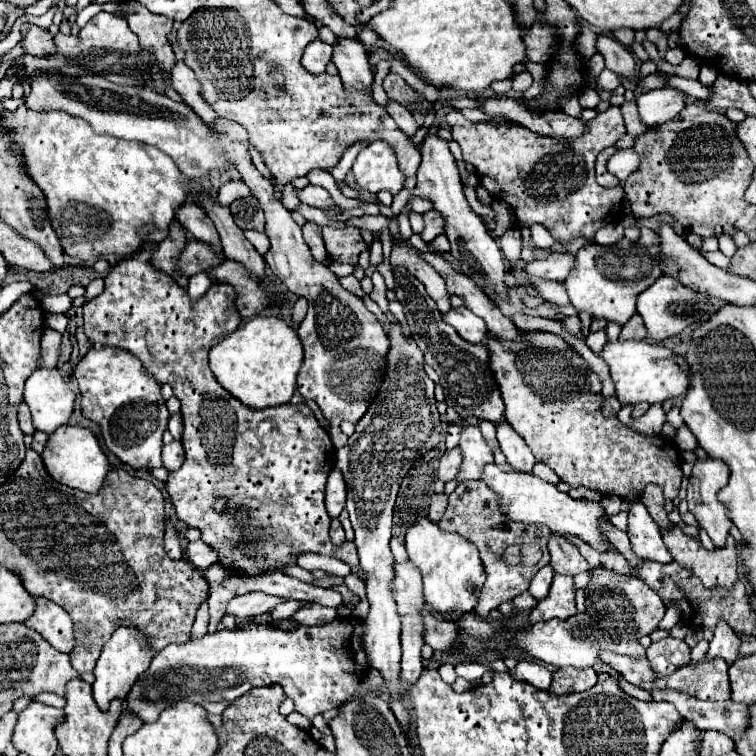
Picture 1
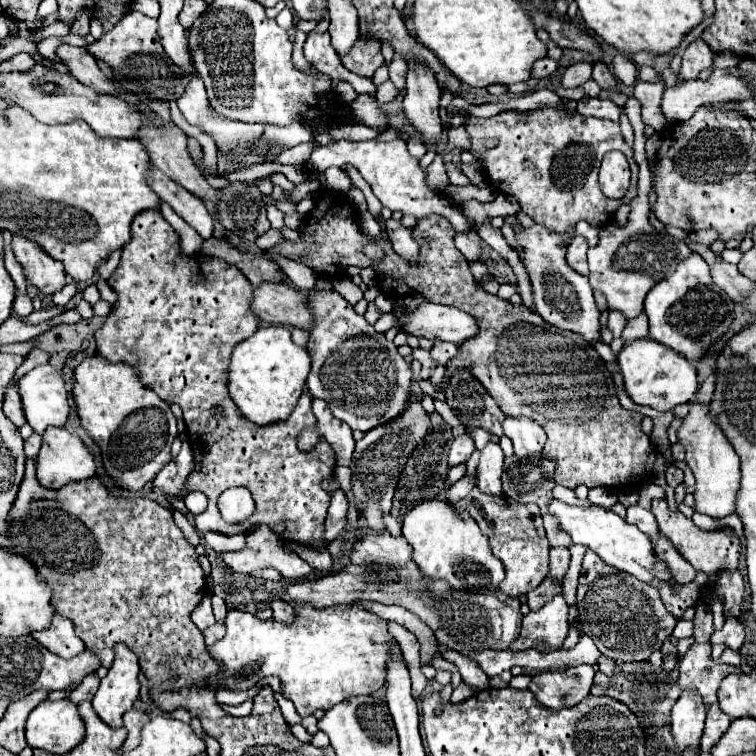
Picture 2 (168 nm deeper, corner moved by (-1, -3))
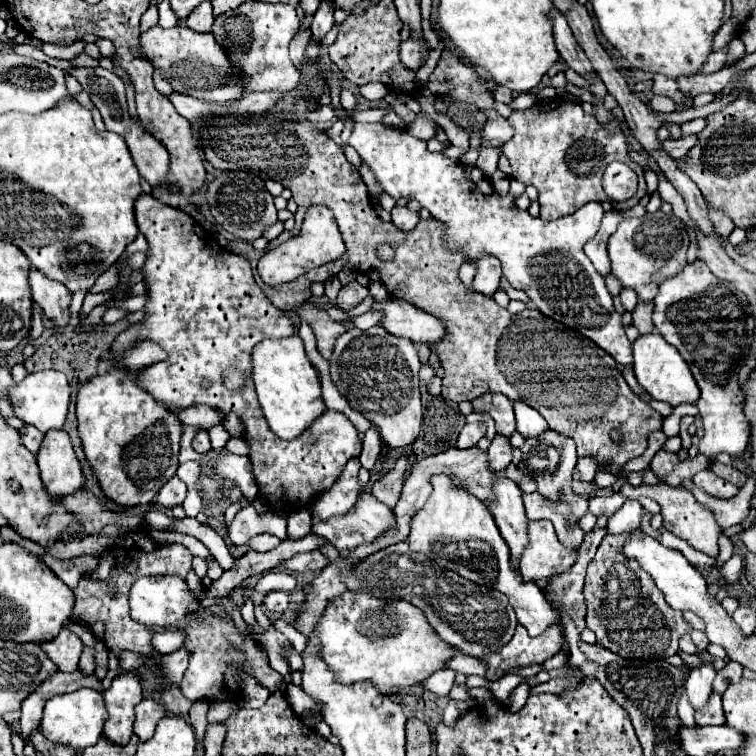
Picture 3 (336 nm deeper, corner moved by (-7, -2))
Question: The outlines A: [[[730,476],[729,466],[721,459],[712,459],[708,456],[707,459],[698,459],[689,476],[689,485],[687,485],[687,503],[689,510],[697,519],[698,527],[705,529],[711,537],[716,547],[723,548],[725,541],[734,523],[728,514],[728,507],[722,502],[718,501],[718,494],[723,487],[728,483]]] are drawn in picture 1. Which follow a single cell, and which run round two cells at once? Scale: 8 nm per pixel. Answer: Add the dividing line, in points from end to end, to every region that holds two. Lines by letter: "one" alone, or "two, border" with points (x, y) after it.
A: one

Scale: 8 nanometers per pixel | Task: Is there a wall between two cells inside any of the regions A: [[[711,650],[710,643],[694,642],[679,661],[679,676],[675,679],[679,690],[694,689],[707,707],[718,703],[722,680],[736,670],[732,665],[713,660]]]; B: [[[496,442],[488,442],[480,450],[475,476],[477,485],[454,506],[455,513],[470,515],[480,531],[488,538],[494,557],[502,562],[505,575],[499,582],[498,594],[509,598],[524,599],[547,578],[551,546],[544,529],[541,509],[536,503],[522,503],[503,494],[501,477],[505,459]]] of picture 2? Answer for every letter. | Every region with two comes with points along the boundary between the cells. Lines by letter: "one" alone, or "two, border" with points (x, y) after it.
A: one
B: two, border (476, 485), (488, 493), (502, 493)

